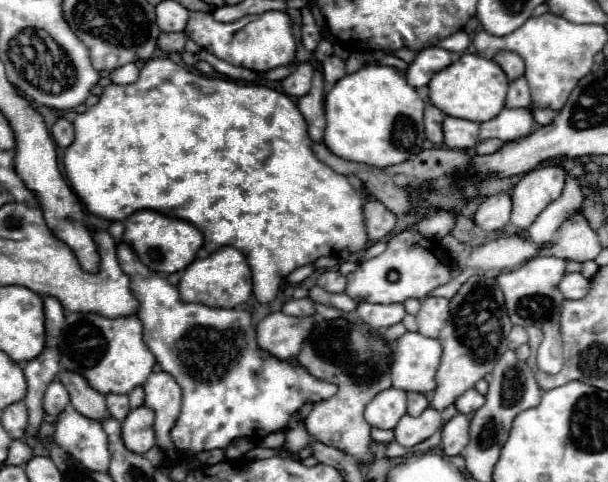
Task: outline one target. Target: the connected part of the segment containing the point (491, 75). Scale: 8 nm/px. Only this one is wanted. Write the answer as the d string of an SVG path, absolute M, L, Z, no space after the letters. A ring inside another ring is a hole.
M466 52L448 68L434 74L428 88L430 88L430 102L438 106L444 114L454 118L466 118L472 122L486 122L498 116L500 110L504 108L508 78L496 62Z

